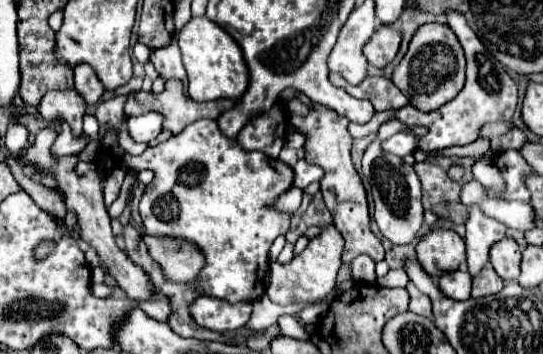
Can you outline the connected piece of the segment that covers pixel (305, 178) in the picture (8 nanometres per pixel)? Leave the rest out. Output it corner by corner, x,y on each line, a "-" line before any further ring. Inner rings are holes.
300,159
300,161
296,163
294,173
296,173
296,181
294,181
294,185
296,185
298,189
306,189
310,183
320,181
320,179
324,177
324,171
322,171
320,167
310,165
310,163
306,163
304,159

